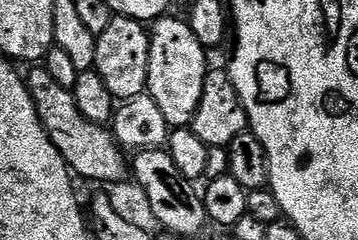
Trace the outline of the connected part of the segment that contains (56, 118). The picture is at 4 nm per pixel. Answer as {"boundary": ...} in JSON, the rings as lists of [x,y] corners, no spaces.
{"boundary":[[[33,66],[30,68],[33,69],[30,70],[29,76],[27,72],[27,83],[31,98],[35,102],[35,110],[39,114],[41,125],[47,130],[51,142],[55,142],[55,150],[59,150],[59,154],[63,154],[63,158],[69,163],[70,169],[80,179],[82,176],[85,180],[102,180],[102,185],[105,186],[124,181],[127,176],[127,156],[123,149],[117,145],[117,139],[113,137],[112,131],[106,125],[96,124],[87,118],[83,118],[72,91],[59,86],[59,82],[55,82],[55,78],[51,78],[48,68],[44,66]]]}

